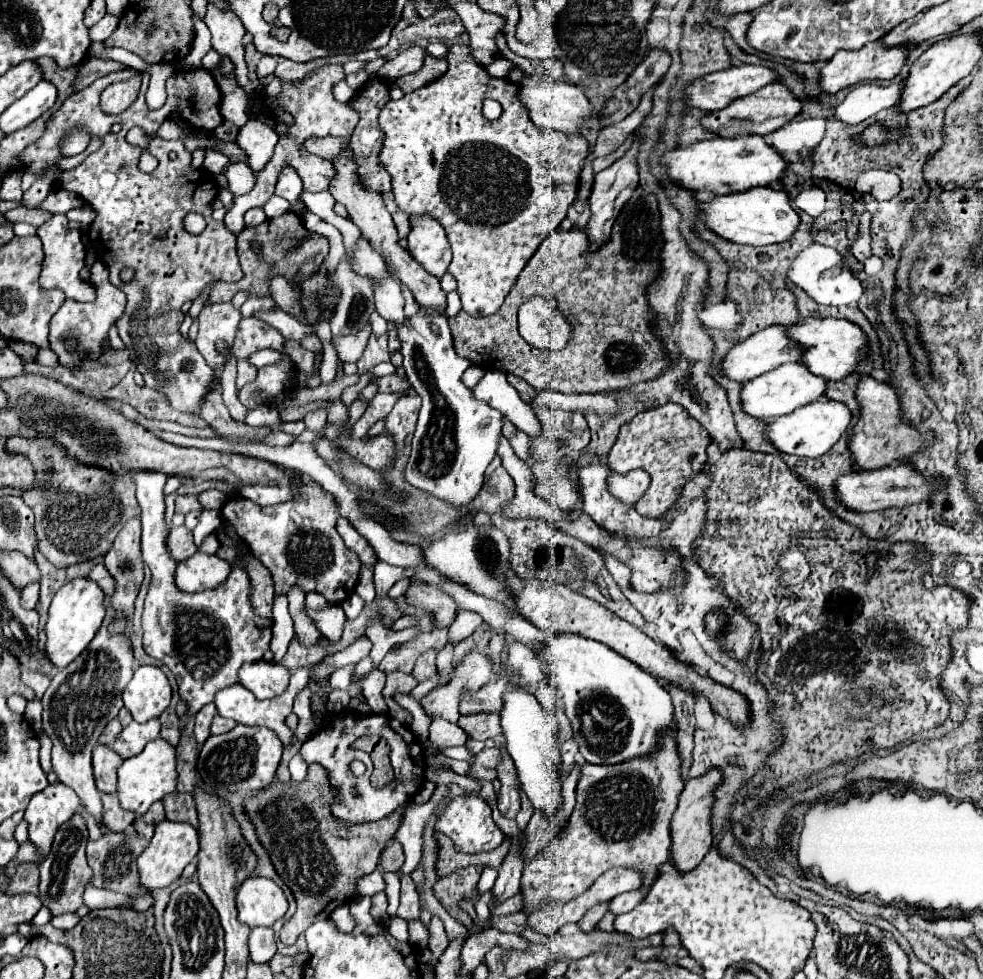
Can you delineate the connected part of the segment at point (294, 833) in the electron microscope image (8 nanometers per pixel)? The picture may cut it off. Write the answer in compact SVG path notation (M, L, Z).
M309 764L309 774L303 782L275 782L269 790L259 792L257 796L251 796L249 800L245 800L245 810L249 814L249 818L253 820L253 824L257 826L257 834L261 844L269 850L271 860L279 872L279 876L287 882L287 886L293 890L295 898L297 898L297 912L293 914L291 920L285 922L285 926L281 928L279 940L283 944L295 944L297 936L303 934L313 922L317 922L319 918L329 918L331 912L341 904L341 902L349 902L355 894L355 880L363 874L371 874L379 862L379 856L387 844L387 840L397 832L397 824L401 822L401 812L405 810L399 808L397 812L393 812L389 818L377 820L377 822L359 822L359 824L345 824L341 820L337 820L331 814L331 804L337 802L337 788L331 784L329 780L329 772L325 768L321 768L321 764Z

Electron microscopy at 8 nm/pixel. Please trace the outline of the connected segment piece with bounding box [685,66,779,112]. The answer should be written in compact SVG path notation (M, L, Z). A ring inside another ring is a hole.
M735 66L713 72L693 82L685 94L687 102L699 110L721 110L733 100L749 96L759 88L779 80L779 74L767 66Z

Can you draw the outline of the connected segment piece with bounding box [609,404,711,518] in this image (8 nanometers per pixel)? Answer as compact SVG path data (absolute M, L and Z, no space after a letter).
M665 404L655 410L641 412L621 426L617 442L609 452L609 466L617 472L645 468L651 476L651 486L637 502L635 510L641 512L641 516L661 518L667 508L677 504L683 486L705 468L709 444L709 432L683 406Z

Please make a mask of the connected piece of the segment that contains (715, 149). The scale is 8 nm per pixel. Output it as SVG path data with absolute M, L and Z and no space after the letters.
M735 136L735 138L711 138L697 144L679 146L669 152L663 162L667 164L669 178L689 190L707 190L719 196L747 192L755 186L769 186L783 178L789 162L765 142L763 136Z

